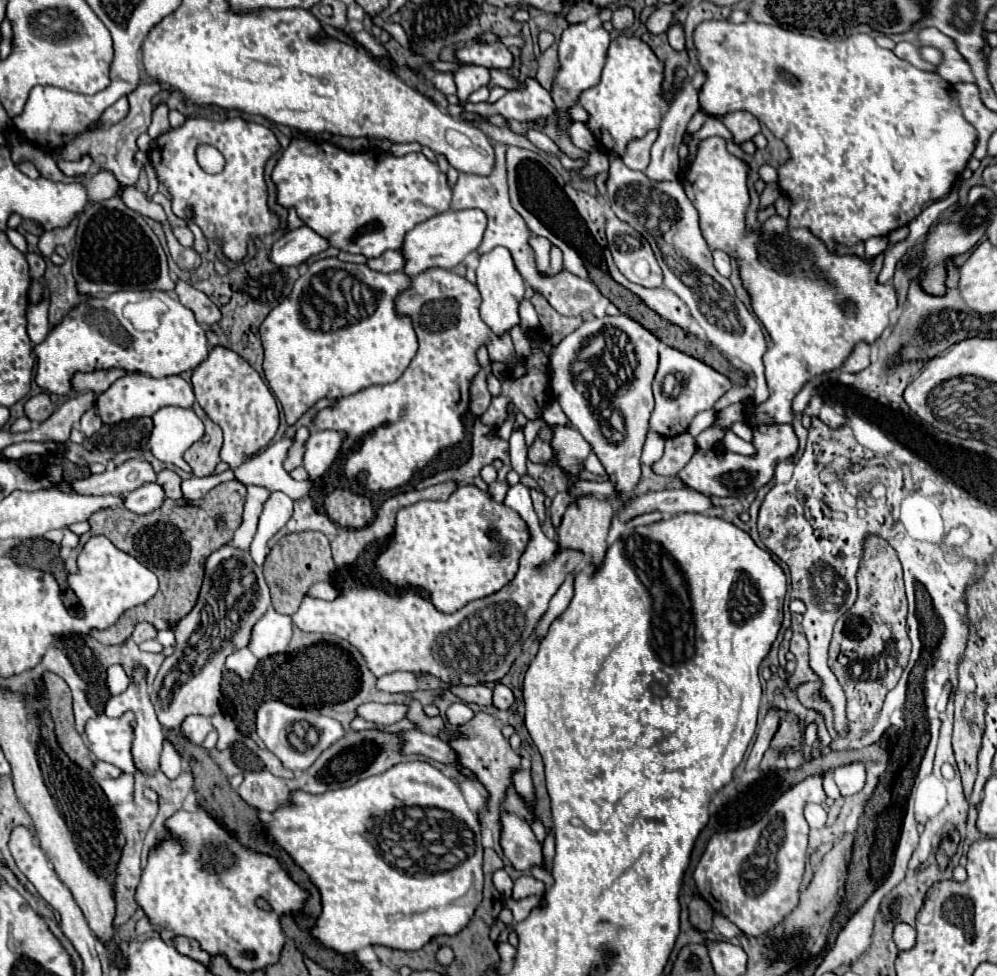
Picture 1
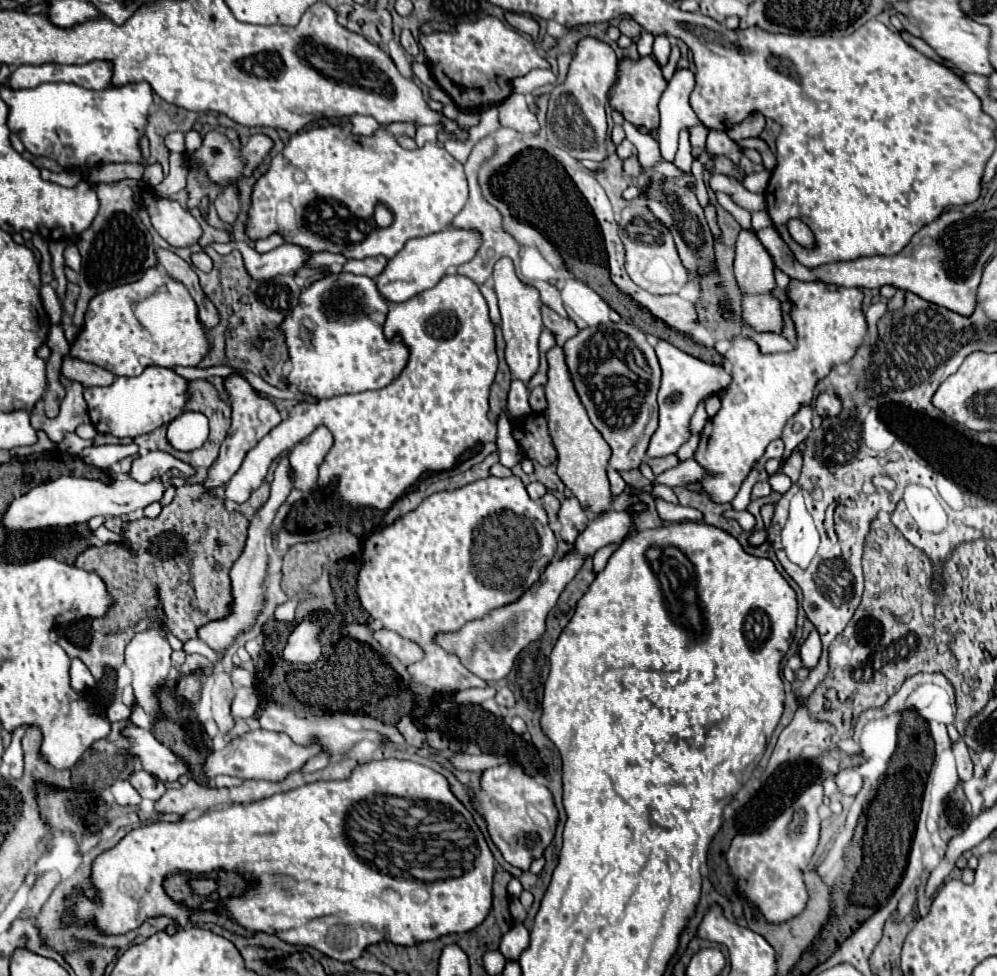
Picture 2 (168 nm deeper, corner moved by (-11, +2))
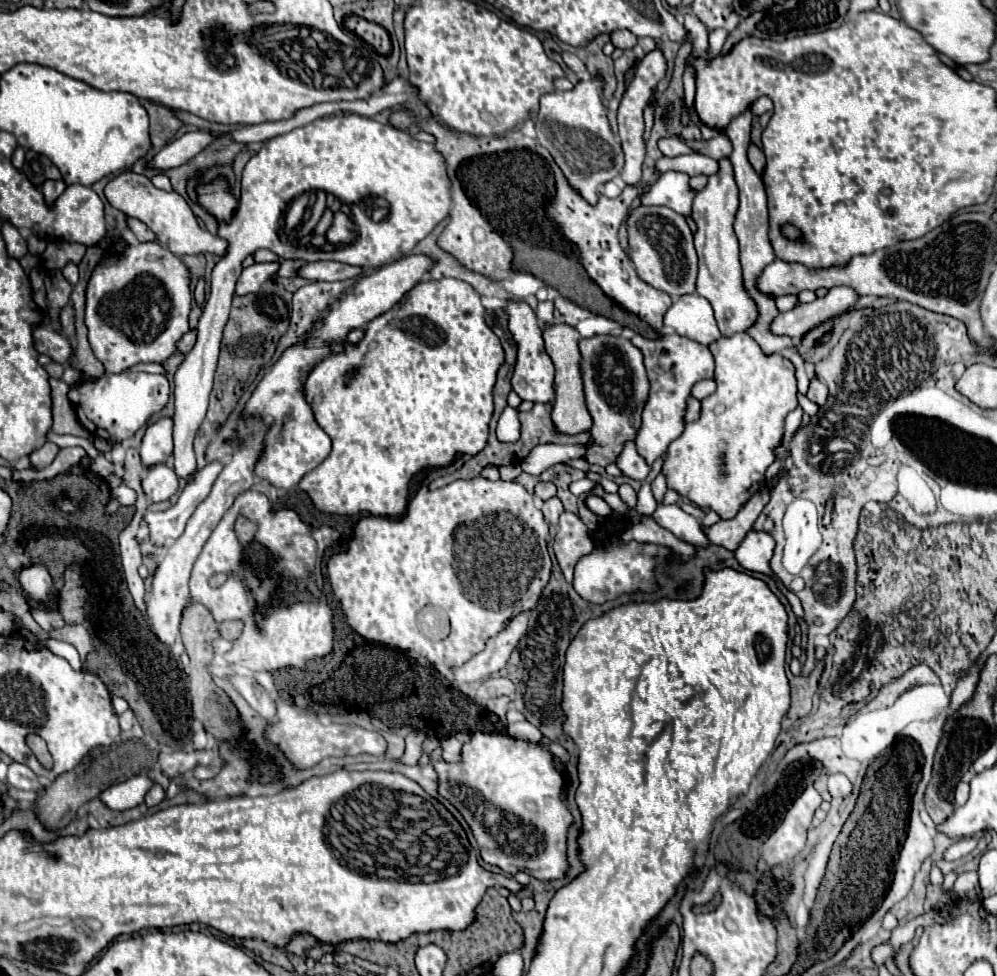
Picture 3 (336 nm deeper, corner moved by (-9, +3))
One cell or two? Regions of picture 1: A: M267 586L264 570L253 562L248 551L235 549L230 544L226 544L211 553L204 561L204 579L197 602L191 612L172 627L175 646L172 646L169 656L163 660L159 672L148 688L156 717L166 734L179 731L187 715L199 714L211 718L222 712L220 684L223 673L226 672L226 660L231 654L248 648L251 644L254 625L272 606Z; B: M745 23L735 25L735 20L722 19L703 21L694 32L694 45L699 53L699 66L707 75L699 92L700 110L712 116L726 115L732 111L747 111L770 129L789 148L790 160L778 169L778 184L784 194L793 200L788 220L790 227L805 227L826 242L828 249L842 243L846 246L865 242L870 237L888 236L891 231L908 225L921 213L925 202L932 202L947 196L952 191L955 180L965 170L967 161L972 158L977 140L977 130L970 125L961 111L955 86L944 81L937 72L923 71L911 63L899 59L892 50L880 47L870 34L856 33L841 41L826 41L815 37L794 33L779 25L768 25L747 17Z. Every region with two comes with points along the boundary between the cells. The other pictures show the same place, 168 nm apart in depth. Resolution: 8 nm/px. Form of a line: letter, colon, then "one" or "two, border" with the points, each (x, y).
A: one
B: one

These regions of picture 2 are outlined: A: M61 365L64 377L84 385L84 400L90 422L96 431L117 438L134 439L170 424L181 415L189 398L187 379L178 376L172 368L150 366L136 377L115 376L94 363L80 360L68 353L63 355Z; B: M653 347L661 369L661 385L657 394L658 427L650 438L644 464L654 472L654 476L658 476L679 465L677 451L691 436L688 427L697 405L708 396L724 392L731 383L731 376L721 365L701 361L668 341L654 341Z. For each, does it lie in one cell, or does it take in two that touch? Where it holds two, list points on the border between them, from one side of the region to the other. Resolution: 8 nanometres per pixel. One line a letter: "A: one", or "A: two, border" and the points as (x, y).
A: two, border (115, 376), (110, 384), (88, 386), (85, 388)
B: two, border (676, 454), (661, 456), (647, 458)

